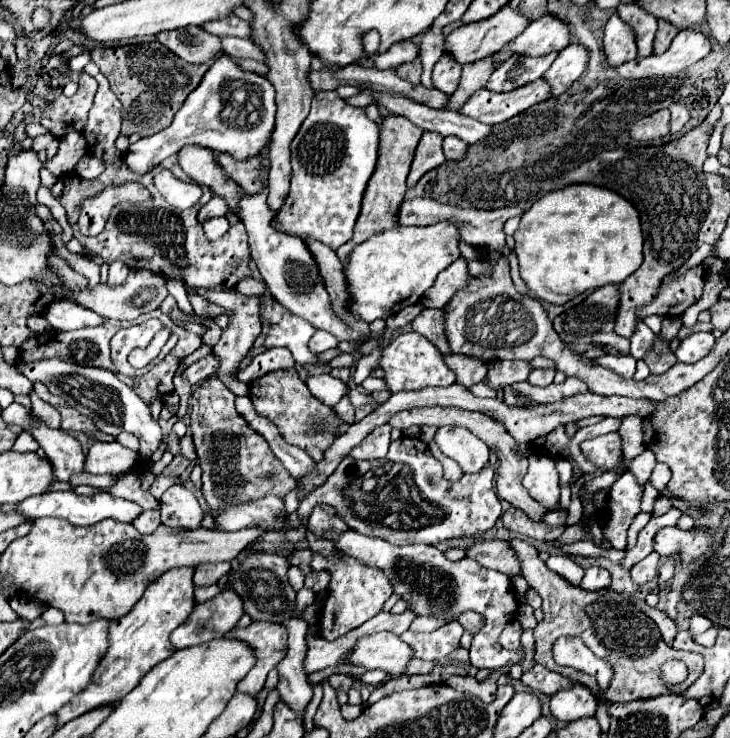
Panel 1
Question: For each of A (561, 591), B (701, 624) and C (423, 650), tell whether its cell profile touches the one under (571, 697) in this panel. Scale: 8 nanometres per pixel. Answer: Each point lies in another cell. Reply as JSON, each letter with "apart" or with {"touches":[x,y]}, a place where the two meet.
{"A":{"touches":[587,687]},"B":"apart","C":"apart"}

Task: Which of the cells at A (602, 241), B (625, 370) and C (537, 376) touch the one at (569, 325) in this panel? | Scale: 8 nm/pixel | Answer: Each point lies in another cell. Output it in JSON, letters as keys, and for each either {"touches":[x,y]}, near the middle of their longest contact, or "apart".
{"A":{"touches":[607,283]},"B":{"touches":[620,354]},"C":"apart"}

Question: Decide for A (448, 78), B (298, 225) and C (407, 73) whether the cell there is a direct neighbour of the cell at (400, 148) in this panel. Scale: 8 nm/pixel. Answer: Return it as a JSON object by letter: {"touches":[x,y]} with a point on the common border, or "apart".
{"A":"apart","B":{"touches":[364,190]},"C":"apart"}

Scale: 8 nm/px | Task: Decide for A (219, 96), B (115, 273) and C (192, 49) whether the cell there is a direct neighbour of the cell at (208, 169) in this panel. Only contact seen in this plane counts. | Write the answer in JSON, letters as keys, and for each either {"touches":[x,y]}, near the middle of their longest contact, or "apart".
{"A":{"touches":[195,144]},"B":"apart","C":"apart"}

